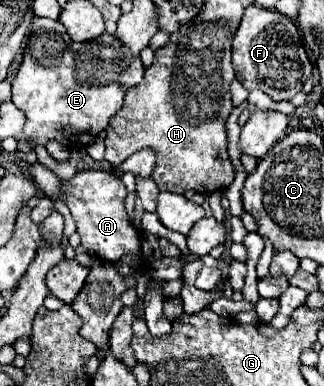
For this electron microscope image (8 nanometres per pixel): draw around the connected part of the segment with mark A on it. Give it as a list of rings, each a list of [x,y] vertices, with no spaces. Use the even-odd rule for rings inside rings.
[[[39,162],[27,166],[27,176],[35,182],[35,186],[39,186],[39,190],[47,198],[59,198],[69,206],[73,220],[77,222],[81,246],[91,256],[107,260],[107,262],[119,262],[119,258],[125,254],[135,254],[135,256],[141,254],[139,250],[141,236],[133,228],[127,216],[125,200],[123,200],[127,196],[127,188],[121,180],[117,180],[105,170],[83,170],[83,172],[77,172],[69,180],[61,180],[57,178],[55,172],[51,172],[47,166]]]

